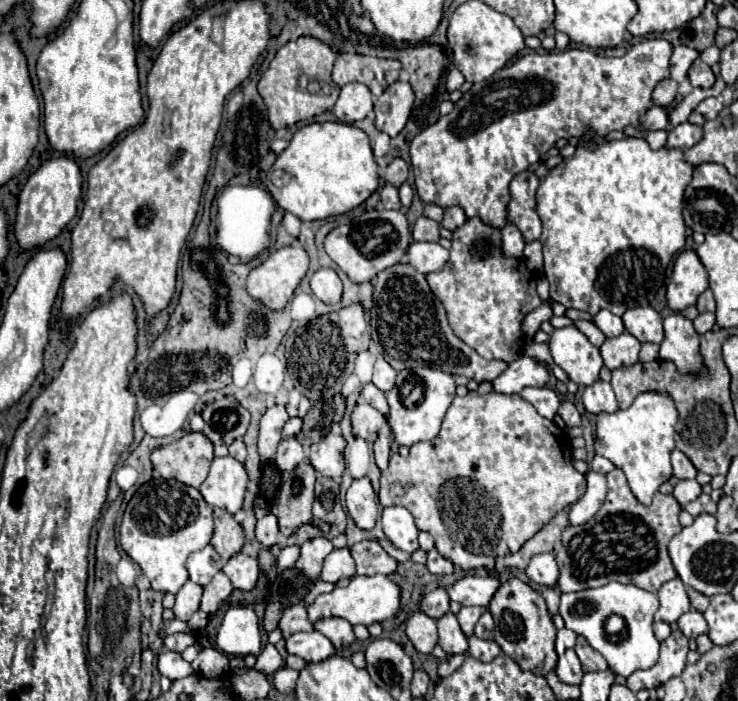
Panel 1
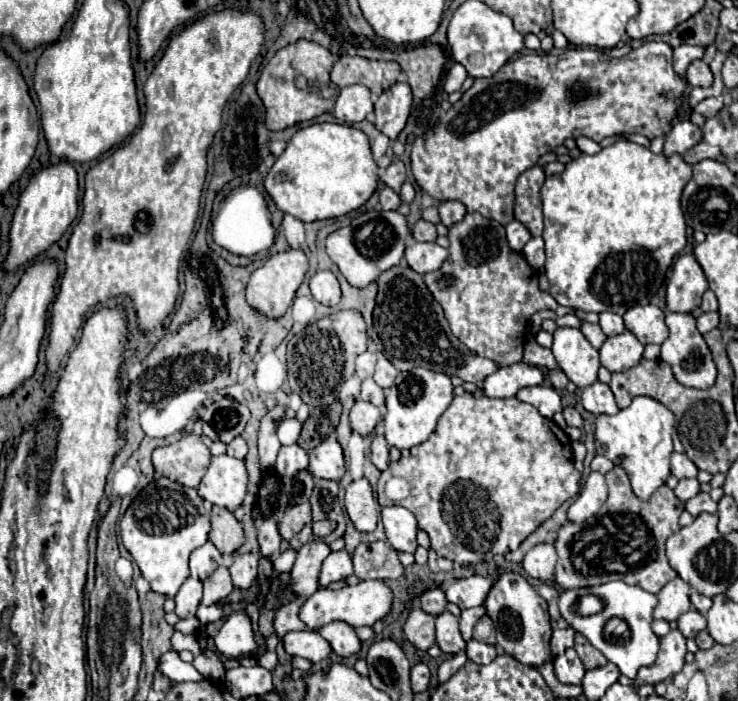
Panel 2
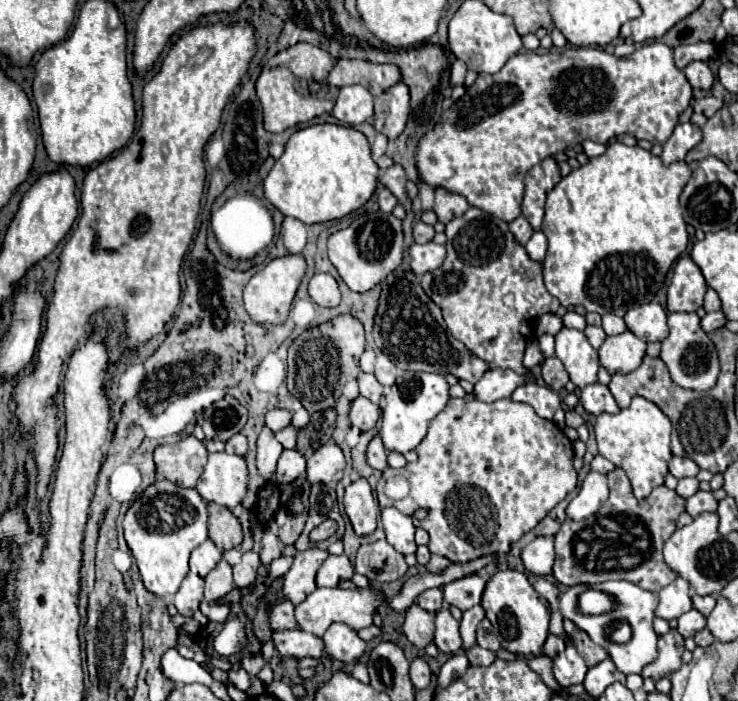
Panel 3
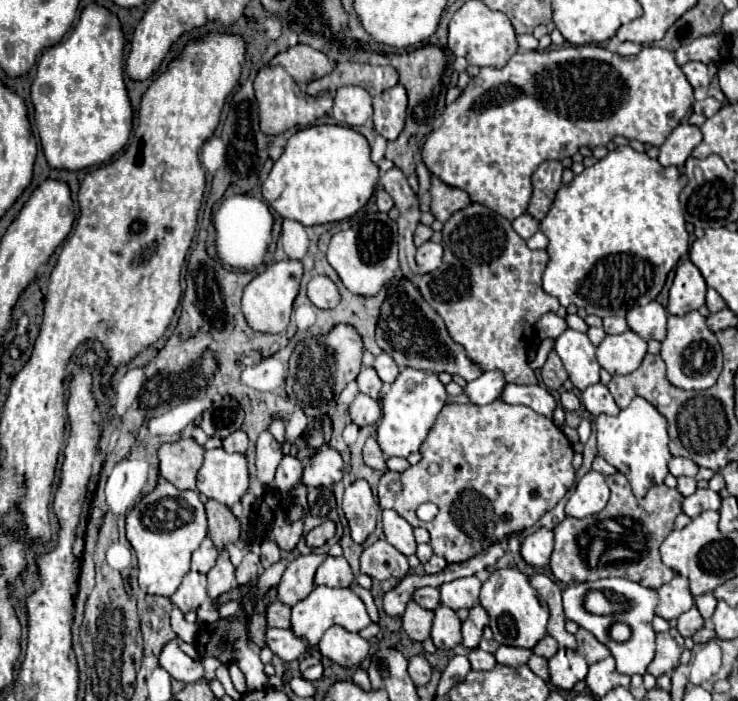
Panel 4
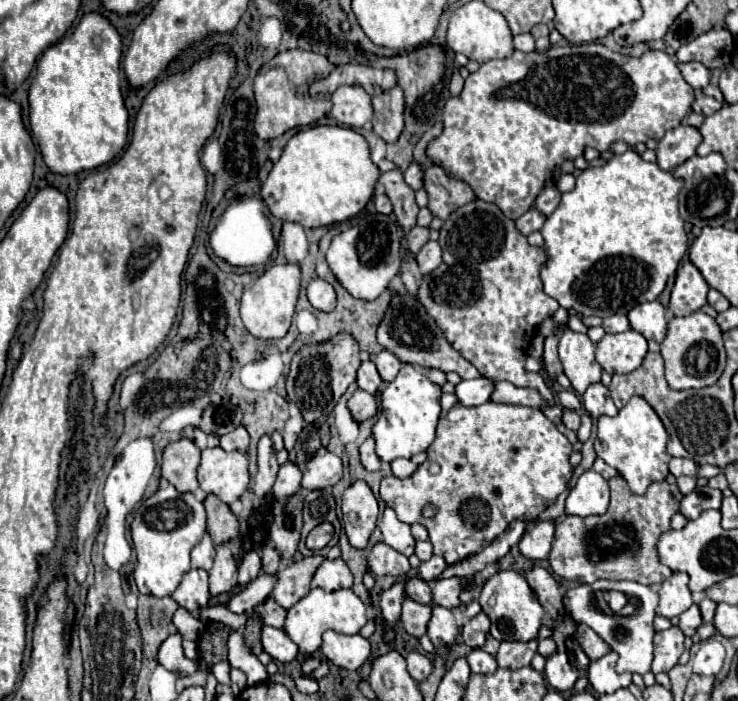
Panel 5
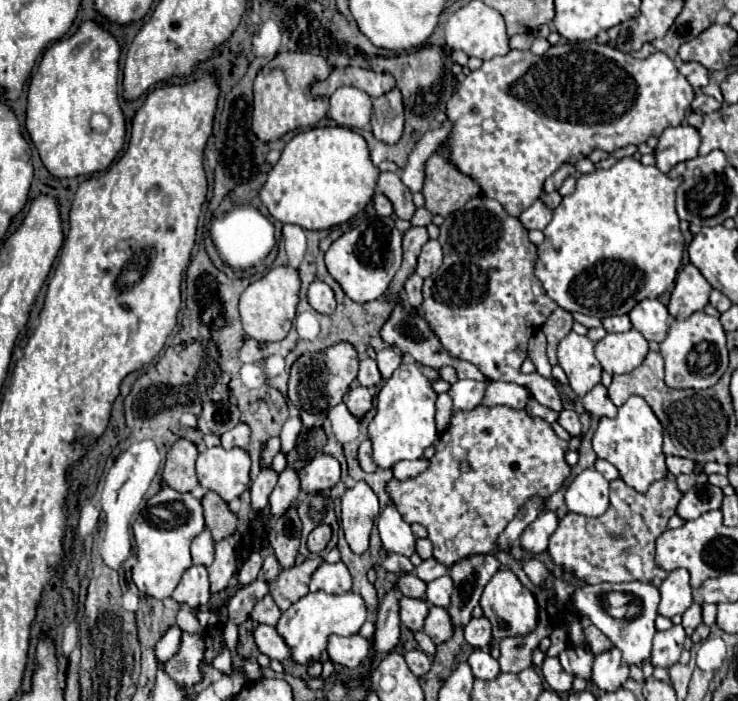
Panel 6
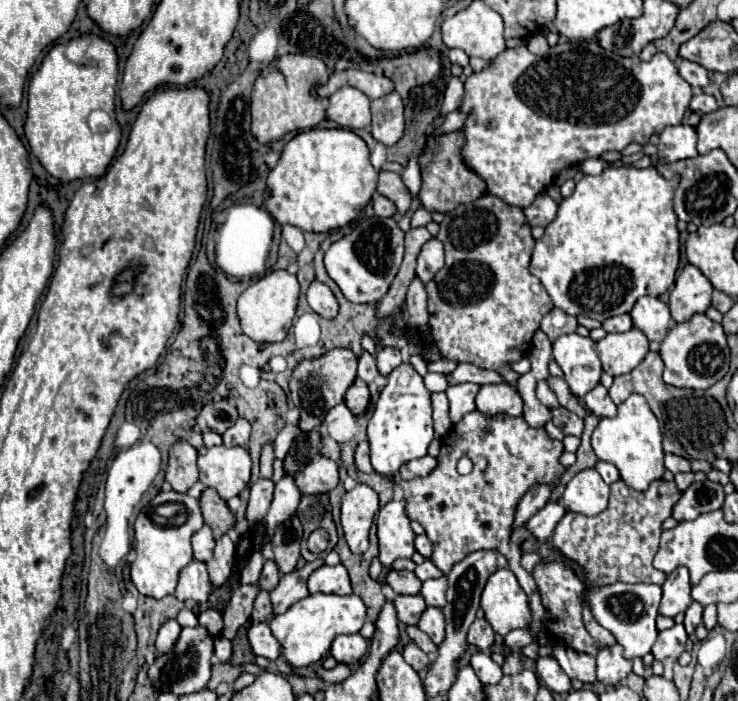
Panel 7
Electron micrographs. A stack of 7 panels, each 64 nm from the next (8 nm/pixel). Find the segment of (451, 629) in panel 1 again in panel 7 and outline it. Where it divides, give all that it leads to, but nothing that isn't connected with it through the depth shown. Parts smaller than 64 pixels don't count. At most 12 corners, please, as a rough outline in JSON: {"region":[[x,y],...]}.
{"region":[[426,608],[418,628],[438,646],[446,628],[440,608]]}

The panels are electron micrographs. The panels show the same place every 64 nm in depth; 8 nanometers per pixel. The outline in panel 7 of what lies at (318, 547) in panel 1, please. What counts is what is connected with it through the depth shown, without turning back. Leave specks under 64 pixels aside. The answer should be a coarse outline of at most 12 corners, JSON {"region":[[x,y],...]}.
{"region":[[324,560],[280,576],[270,590],[276,614],[308,596],[306,580]]}

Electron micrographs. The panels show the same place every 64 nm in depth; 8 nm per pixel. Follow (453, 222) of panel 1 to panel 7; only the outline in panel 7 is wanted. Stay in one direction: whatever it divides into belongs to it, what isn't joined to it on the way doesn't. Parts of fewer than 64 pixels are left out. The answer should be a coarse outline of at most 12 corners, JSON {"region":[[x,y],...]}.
{"region":[[462,132],[434,138],[424,156],[422,206],[450,212],[486,192],[462,162]]}

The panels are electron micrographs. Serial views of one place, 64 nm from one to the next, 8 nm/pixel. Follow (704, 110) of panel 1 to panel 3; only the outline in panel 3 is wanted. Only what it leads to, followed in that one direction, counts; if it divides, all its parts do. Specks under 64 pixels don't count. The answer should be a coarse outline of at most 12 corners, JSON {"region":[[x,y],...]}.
{"region":[[716,96],[696,100],[694,112],[706,118],[722,108],[722,100]]}

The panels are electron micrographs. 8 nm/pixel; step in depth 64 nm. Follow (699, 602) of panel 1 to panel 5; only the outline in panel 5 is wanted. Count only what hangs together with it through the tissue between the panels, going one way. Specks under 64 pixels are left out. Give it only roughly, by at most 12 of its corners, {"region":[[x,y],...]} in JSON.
{"region":[[702,598],[698,604],[704,622],[714,620],[716,602]]}

